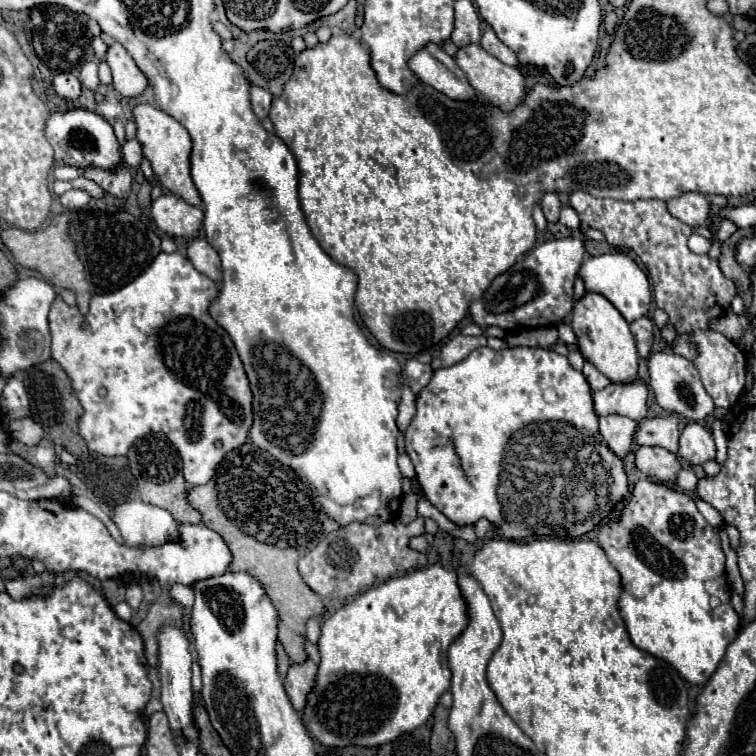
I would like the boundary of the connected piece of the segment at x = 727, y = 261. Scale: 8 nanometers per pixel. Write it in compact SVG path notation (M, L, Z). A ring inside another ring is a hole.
M726 240L722 244L722 254L720 254L718 262L720 262L720 270L736 284L738 292L742 294L742 292L748 292L750 290L750 284L752 282L750 282L750 274L736 262L734 250L736 250L736 244L732 240Z

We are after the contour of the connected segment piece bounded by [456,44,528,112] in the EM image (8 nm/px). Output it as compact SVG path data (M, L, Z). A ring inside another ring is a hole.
M470 44L458 50L456 54L456 62L458 66L464 70L464 74L468 76L472 88L486 100L492 100L492 104L496 104L498 108L504 108L504 112L512 112L512 108L516 108L516 104L520 104L520 100L524 100L524 92L528 92L524 76L518 68L506 66L502 64L498 58L490 56L488 52L484 52L480 46Z

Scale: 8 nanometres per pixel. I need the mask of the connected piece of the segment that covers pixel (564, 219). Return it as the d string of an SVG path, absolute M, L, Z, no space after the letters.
M564 206L560 210L560 224L564 224L570 230L578 230L580 218L578 218L578 214L576 214L576 210L572 206Z

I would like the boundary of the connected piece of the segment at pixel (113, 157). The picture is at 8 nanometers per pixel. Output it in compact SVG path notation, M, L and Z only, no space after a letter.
M72 108L68 112L52 112L46 122L46 138L54 148L54 158L58 164L68 164L80 170L90 166L112 170L122 160L122 150L114 136L112 124L108 124L102 116L88 110Z

